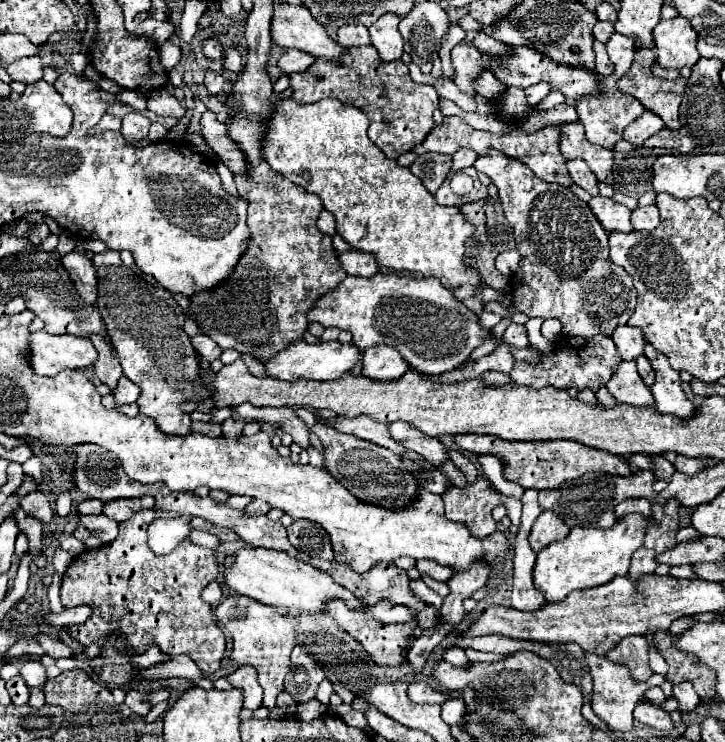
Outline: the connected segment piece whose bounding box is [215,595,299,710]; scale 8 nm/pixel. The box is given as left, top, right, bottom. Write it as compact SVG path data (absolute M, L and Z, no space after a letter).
M231 595L223 599L215 609L217 621L221 623L223 631L231 637L231 661L243 665L249 663L258 672L259 684L263 689L262 706L273 709L276 706L277 695L283 691L283 681L289 673L289 655L297 643L295 624L299 617L281 615L279 611L257 601L239 601L239 595Z

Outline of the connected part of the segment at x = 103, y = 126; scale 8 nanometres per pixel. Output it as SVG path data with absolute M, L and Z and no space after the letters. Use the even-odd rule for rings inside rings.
M105 113L103 119L97 123L97 129L99 129L99 131L107 131L107 129L119 131L119 127L121 127L121 119L117 119L117 117L109 115L109 113Z

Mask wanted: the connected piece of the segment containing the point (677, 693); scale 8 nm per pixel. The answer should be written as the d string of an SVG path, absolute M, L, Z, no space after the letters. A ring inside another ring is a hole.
M683 681L683 683L673 685L673 697L681 703L679 711L693 711L699 703L699 695L691 687L691 681Z

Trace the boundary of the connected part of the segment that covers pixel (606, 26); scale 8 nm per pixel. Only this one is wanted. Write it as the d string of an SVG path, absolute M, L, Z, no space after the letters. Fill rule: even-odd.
M599 21L599 23L593 27L595 39L597 39L597 41L603 41L603 43L607 43L607 39L611 37L613 31L615 31L615 29L613 29L613 23L609 23L609 21Z

